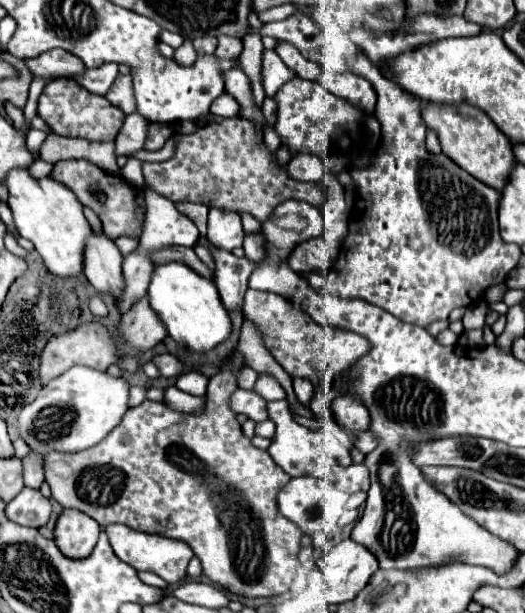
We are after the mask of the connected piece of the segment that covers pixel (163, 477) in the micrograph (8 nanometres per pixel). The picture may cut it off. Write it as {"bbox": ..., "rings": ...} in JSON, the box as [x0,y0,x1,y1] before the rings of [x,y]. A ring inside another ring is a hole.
{"bbox":[45,349,303,597],"rings":[[[233,349],[227,357],[227,365],[219,367],[209,379],[205,405],[197,413],[177,413],[177,409],[161,405],[161,401],[147,399],[131,407],[117,429],[101,443],[81,453],[49,453],[45,457],[45,479],[51,487],[51,497],[63,507],[73,507],[91,515],[101,527],[125,523],[137,531],[189,543],[193,553],[201,559],[203,573],[235,595],[271,597],[289,591],[299,567],[297,555],[301,551],[303,533],[293,521],[285,521],[285,517],[277,513],[277,493],[291,477],[267,451],[257,449],[251,439],[243,435],[237,413],[233,413],[229,405],[229,397],[239,389],[237,375],[245,367],[243,353]]]}

